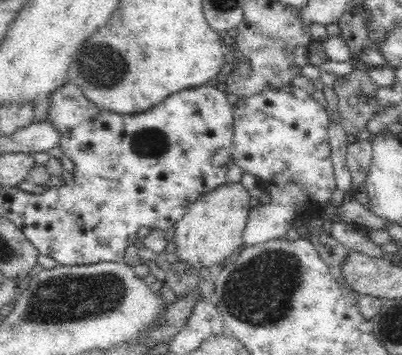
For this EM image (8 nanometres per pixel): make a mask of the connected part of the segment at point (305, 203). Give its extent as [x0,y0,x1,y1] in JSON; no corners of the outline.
[232,84,337,246]

